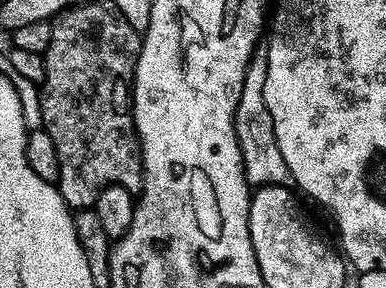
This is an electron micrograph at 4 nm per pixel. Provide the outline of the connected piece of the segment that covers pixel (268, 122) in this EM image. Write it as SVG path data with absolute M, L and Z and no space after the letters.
M256 46L251 63L245 76L245 84L241 92L241 100L235 113L235 131L243 157L243 171L252 187L287 186L291 173L285 164L285 156L281 156L281 148L277 148L277 136L273 132L273 120L269 116L269 108L265 108L265 76L267 75L267 47Z

